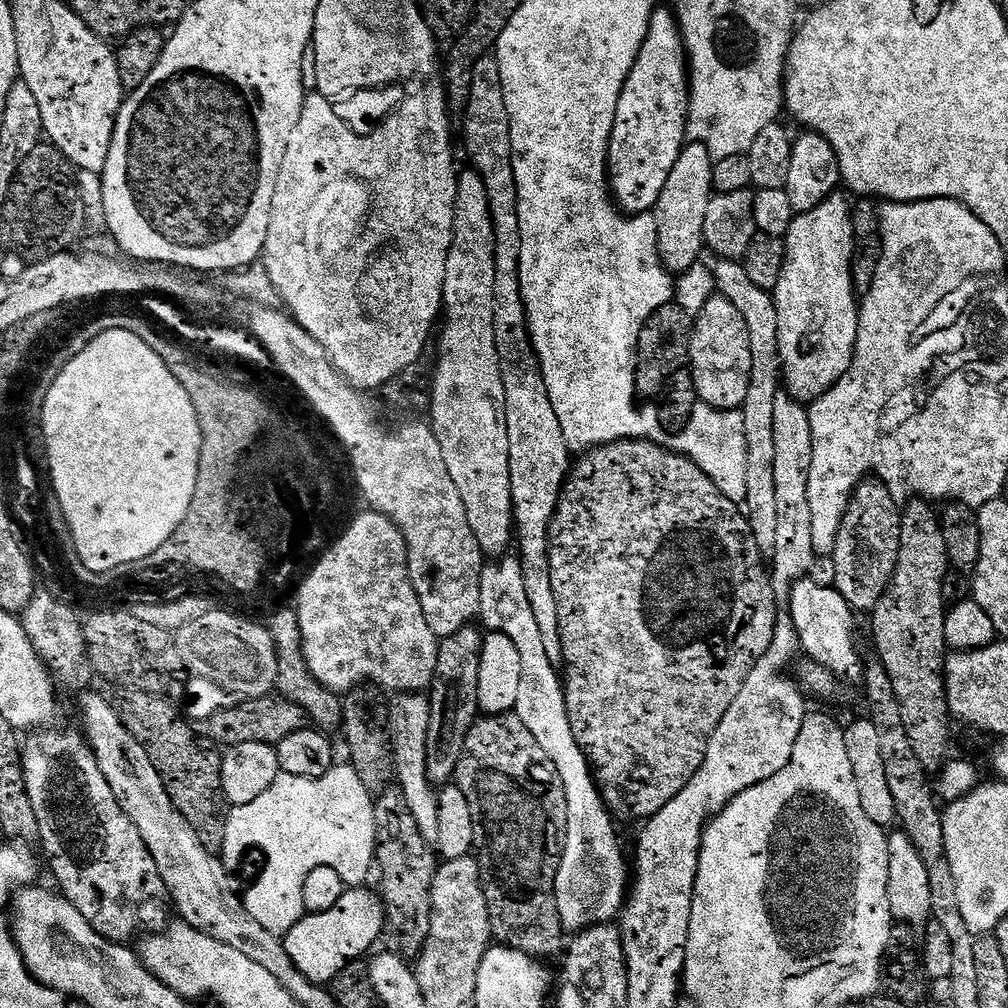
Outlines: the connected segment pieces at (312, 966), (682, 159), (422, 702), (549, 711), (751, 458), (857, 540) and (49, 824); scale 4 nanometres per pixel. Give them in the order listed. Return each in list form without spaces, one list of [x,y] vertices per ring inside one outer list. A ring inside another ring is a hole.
[[[352,886],[344,891],[338,902],[334,902],[334,906],[330,906],[330,910],[303,916],[283,937],[284,949],[307,980],[328,986],[347,964],[357,963],[377,947],[376,939],[383,934],[384,928],[386,932],[386,913],[381,893],[368,886]]]
[[[685,143],[684,149],[678,154],[678,162],[674,162],[674,170],[670,170],[670,178],[666,178],[666,186],[662,186],[654,215],[658,222],[660,260],[669,273],[679,274],[690,270],[703,257],[700,255],[705,255],[706,210],[710,210],[714,195],[713,163],[712,155],[704,144]]]
[[[395,693],[388,702],[388,728],[391,731],[393,771],[397,785],[418,822],[422,838],[435,846],[438,842],[438,802],[440,797],[426,770],[426,745],[429,737],[431,699],[425,693]]]
[[[508,554],[495,562],[485,563],[480,575],[478,620],[488,632],[506,634],[510,642],[518,646],[518,659],[522,662],[522,682],[518,682],[518,702],[514,714],[524,723],[526,730],[530,730],[530,734],[538,738],[538,746],[546,750],[546,754],[552,759],[562,778],[567,800],[567,840],[564,843],[558,874],[555,875],[555,902],[558,906],[560,924],[565,931],[577,932],[594,925],[611,923],[619,917],[626,903],[630,872],[629,869],[628,872],[626,870],[626,860],[612,824],[614,820],[600,793],[592,765],[589,764],[588,757],[580,749],[572,733],[564,701],[562,676],[557,665],[552,664],[549,655],[546,654],[546,645],[542,642],[538,621],[534,619],[534,610],[530,610],[530,597],[526,594],[526,586],[522,582],[522,566],[515,555]]]
[[[717,259],[714,264],[716,291],[719,295],[734,302],[738,314],[750,330],[750,390],[742,405],[746,426],[746,498],[742,502],[748,525],[758,542],[760,555],[770,558],[774,554],[774,542],[778,531],[778,486],[774,486],[774,402],[782,390],[782,369],[778,350],[778,310],[773,293],[759,288],[746,274],[740,260]]]
[[[865,478],[857,484],[834,542],[830,557],[832,572],[836,575],[834,587],[846,598],[853,610],[871,610],[890,586],[890,578],[898,566],[898,550],[902,530],[901,505],[892,497],[893,489],[879,478]]]
[[[52,731],[29,735],[32,737],[22,744],[24,791],[38,818],[39,843],[44,843],[52,876],[60,883],[59,891],[74,906],[74,910],[78,910],[78,914],[94,926],[103,940],[124,944],[140,928],[140,911],[151,900],[165,899],[164,883],[158,874],[158,866],[154,866],[154,858],[150,858],[146,842],[142,842],[142,834],[138,834],[138,826],[134,826],[122,806],[118,806],[114,790],[110,790],[106,776],[98,770],[96,755],[87,739],[81,733],[79,736],[76,732]]]

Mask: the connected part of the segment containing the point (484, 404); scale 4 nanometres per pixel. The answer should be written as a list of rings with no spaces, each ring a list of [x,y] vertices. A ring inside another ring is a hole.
[[[474,170],[461,171],[456,199],[456,229],[452,235],[452,249],[446,262],[444,279],[444,303],[440,357],[435,357],[430,381],[432,392],[432,420],[430,427],[442,446],[442,458],[458,494],[462,494],[462,506],[466,506],[466,518],[470,518],[470,530],[478,538],[478,546],[485,557],[500,558],[509,551],[508,543],[514,540],[512,519],[512,491],[510,490],[510,438],[506,434],[506,390],[502,386],[502,370],[498,362],[498,346],[494,330],[494,282],[496,281],[496,235],[490,214],[490,198],[482,178]]]

